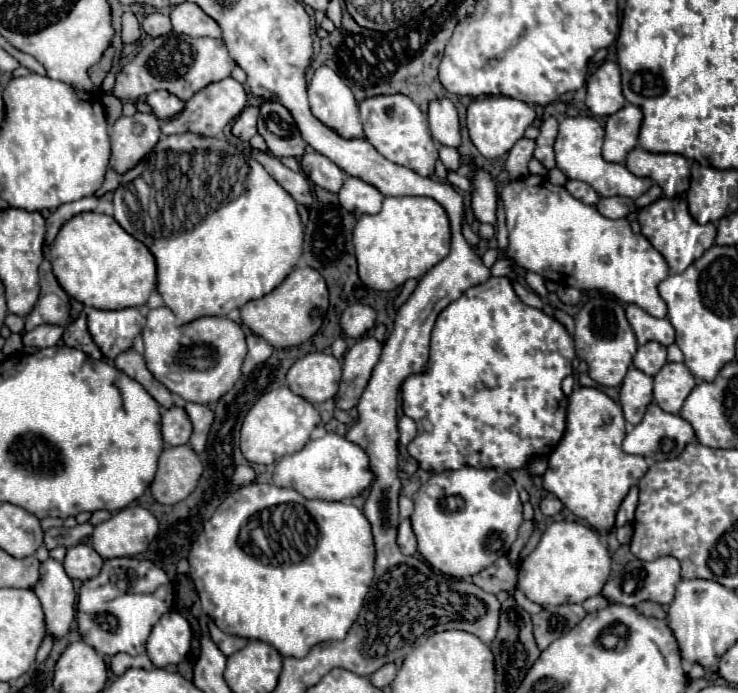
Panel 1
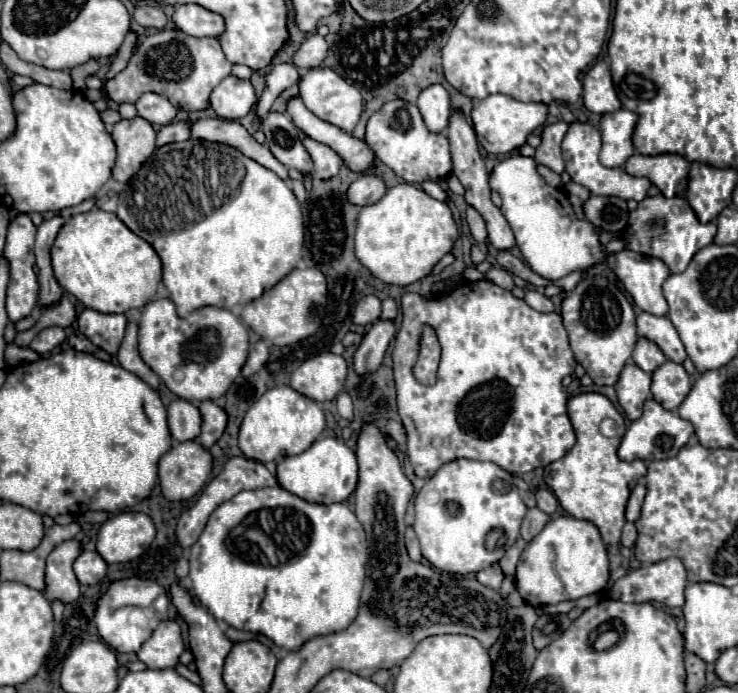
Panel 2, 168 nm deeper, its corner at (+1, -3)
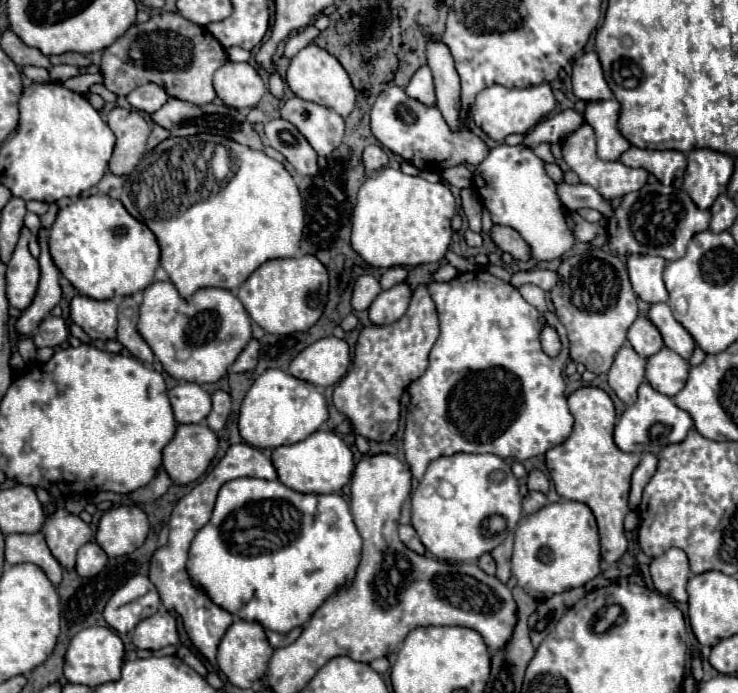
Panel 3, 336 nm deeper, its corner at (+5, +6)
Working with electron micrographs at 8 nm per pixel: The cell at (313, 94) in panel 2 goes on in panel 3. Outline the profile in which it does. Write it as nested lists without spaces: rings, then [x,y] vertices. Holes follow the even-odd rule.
[[[309,44],[297,56],[293,56],[287,68],[287,84],[295,96],[321,104],[325,108],[333,108],[333,112],[337,112],[343,118],[349,116],[349,112],[353,112],[357,100],[357,90],[353,88],[349,74],[343,70],[337,58],[333,58],[327,50],[319,48],[317,44]]]

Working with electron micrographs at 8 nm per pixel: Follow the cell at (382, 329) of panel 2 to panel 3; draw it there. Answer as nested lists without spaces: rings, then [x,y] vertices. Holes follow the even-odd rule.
[[[399,284],[391,290],[383,290],[375,302],[369,306],[369,318],[373,324],[391,324],[391,322],[397,322],[407,306],[409,306],[409,298],[411,298],[411,292],[407,288],[407,284]]]

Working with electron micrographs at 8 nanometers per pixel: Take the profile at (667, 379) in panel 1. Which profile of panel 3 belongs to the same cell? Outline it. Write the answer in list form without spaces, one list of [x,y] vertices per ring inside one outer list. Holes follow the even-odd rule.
[[[661,348],[647,358],[647,380],[657,392],[675,396],[687,382],[689,364],[671,348]]]

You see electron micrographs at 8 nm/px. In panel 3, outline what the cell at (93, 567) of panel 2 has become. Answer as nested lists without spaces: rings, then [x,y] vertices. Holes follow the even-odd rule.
[[[87,542],[77,552],[77,568],[75,570],[79,576],[93,578],[103,570],[105,564],[107,564],[107,554],[101,550],[101,546],[95,542]]]

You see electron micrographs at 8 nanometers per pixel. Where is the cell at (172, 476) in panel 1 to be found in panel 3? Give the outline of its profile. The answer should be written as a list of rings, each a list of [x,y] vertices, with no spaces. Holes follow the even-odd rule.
[[[203,422],[183,424],[163,448],[163,468],[175,484],[185,486],[207,470],[215,452],[217,436]]]

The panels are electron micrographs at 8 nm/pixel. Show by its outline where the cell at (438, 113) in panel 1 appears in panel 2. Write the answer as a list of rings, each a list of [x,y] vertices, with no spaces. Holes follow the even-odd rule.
[[[435,83],[435,85],[425,87],[417,97],[417,107],[429,129],[433,129],[435,133],[443,133],[447,129],[451,99],[443,85]]]

